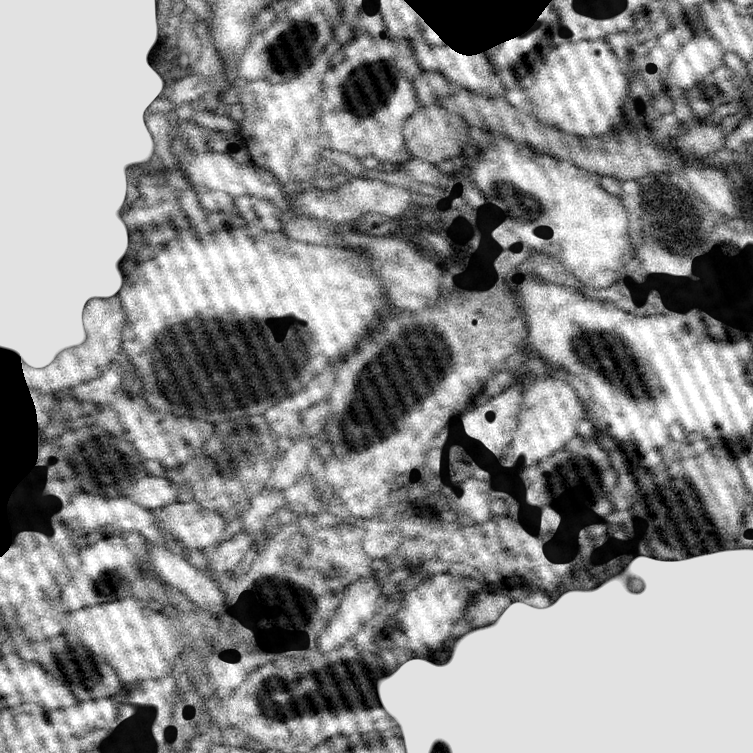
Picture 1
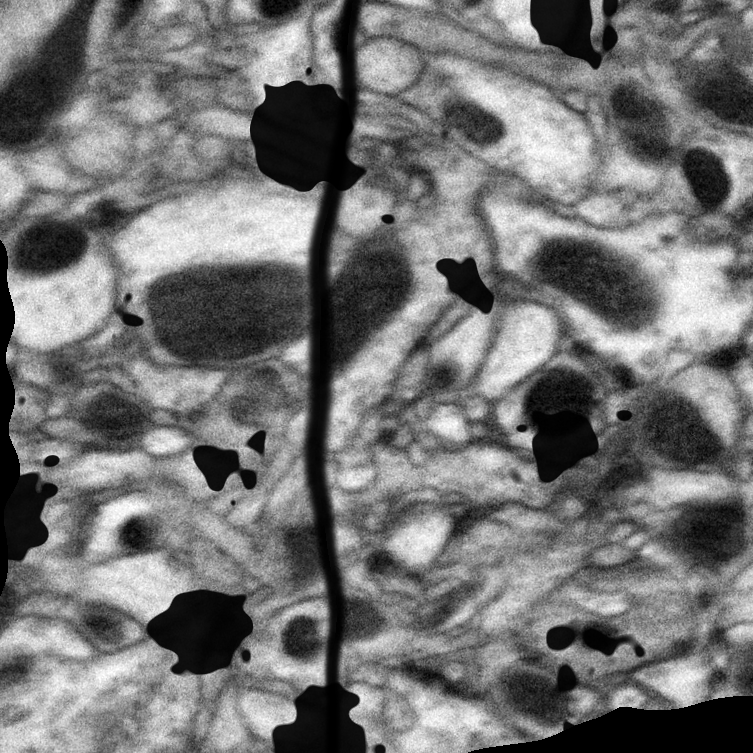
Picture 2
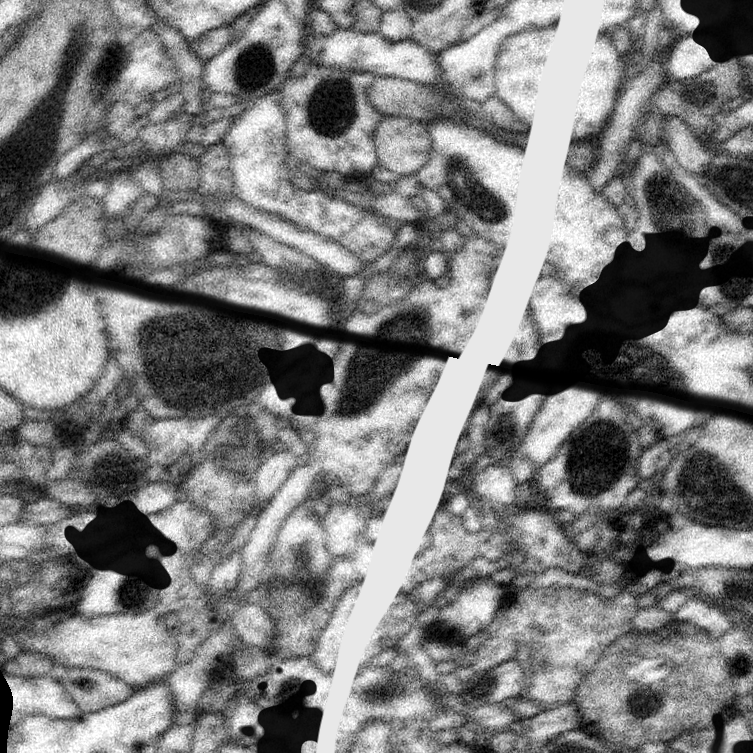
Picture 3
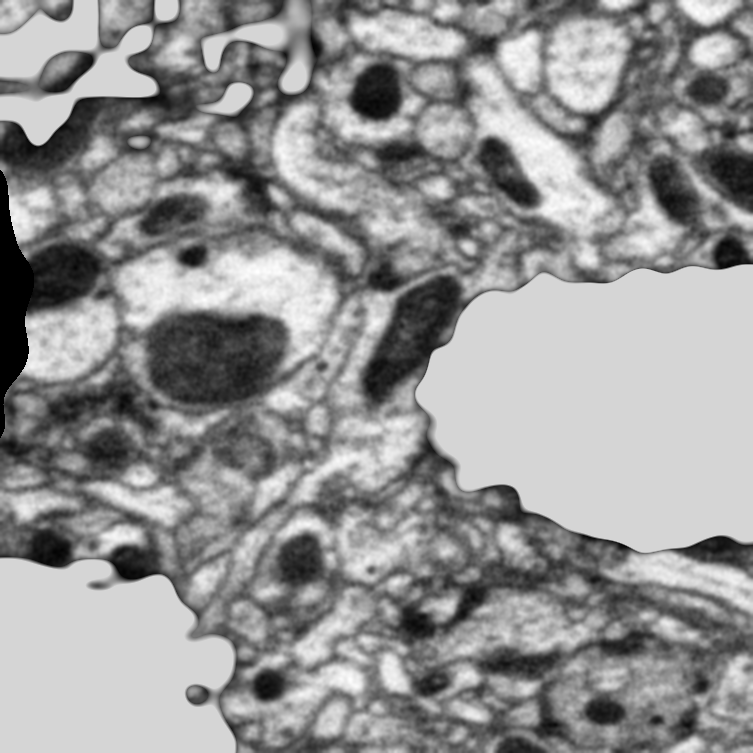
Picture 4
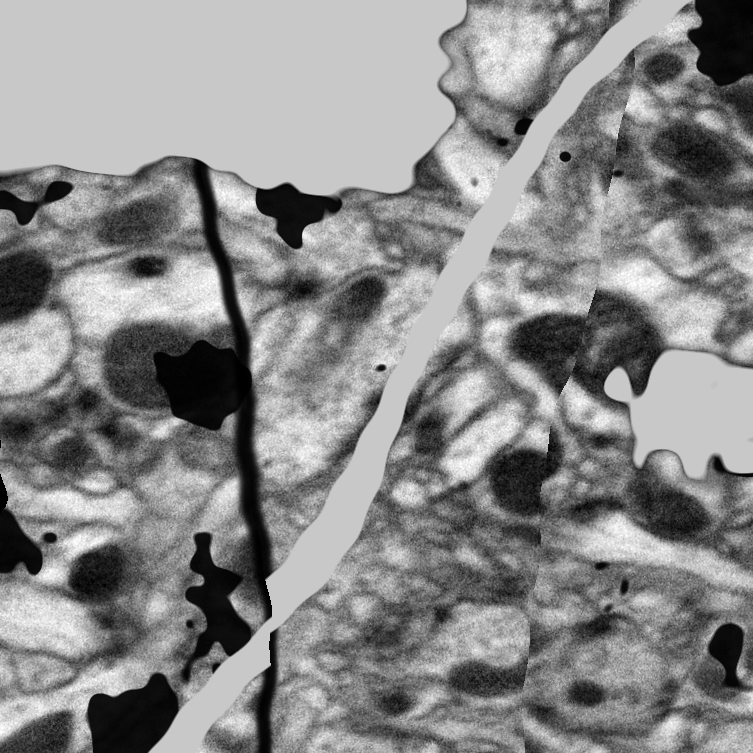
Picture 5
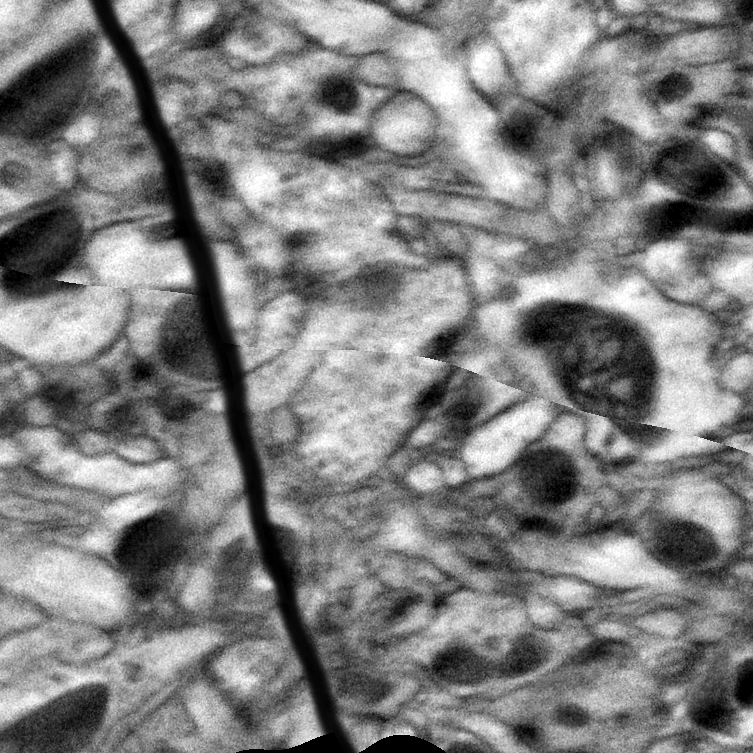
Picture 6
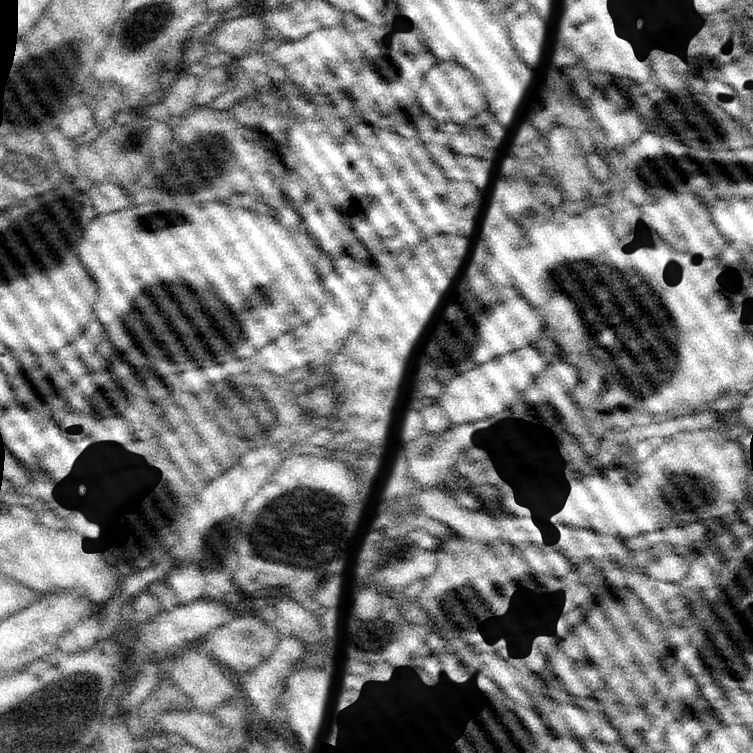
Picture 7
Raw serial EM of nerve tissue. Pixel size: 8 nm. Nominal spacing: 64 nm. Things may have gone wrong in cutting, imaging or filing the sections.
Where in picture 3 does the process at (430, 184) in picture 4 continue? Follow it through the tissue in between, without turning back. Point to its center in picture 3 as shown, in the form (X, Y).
(397, 206)

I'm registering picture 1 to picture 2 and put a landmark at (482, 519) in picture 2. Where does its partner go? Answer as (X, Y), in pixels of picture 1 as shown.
(494, 596)

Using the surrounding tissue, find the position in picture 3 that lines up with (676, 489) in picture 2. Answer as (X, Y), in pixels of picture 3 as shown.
(707, 547)

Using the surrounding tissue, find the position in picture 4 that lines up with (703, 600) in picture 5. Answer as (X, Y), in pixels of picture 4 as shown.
(731, 623)

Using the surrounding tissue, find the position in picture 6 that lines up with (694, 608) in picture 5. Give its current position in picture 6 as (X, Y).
(693, 637)

